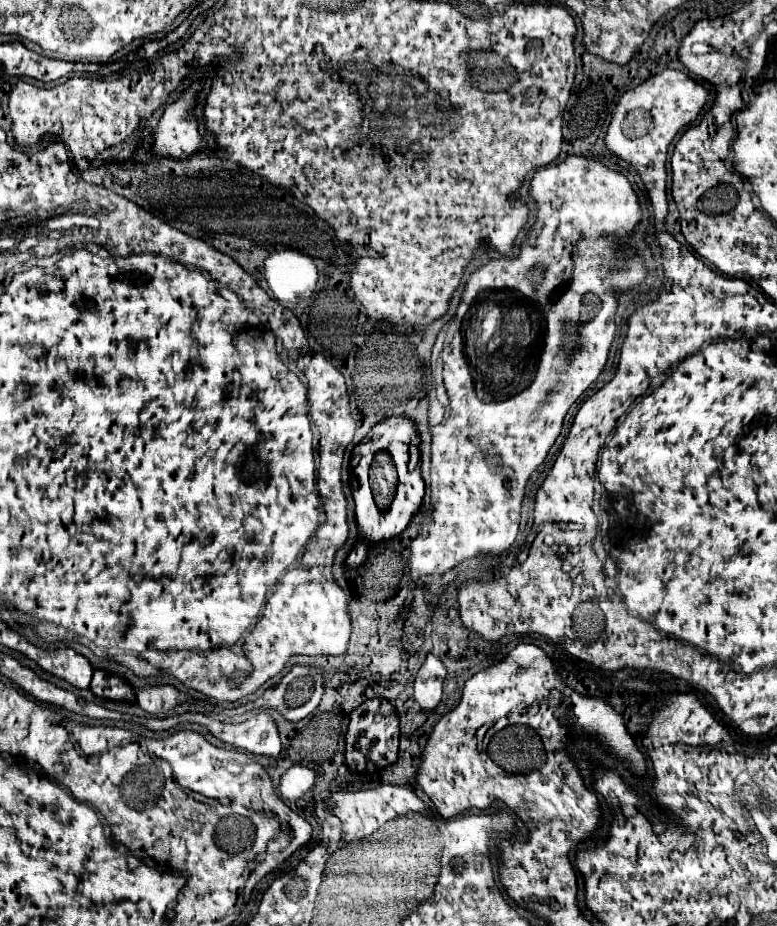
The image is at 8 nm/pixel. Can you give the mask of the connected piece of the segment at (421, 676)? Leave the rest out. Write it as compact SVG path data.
M433 653L427 655L415 677L415 701L421 709L435 709L441 701L441 687L445 679L445 665Z

